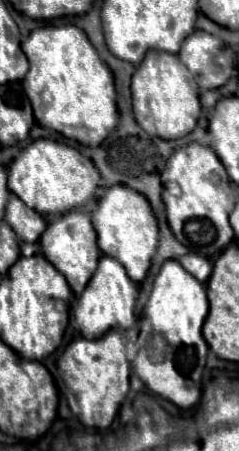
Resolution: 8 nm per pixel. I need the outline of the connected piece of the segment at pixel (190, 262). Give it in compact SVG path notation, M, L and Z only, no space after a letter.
M187 253L187 255L183 255L181 259L179 259L179 263L195 277L195 279L199 279L201 283L205 283L207 279L209 279L209 275L211 275L211 261L207 259L207 257L203 257L203 255L197 255L197 253Z

